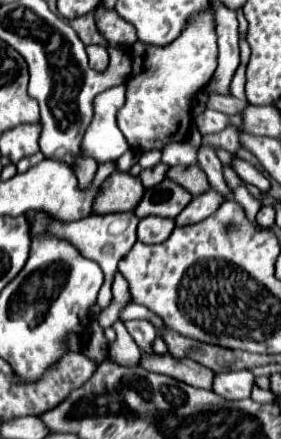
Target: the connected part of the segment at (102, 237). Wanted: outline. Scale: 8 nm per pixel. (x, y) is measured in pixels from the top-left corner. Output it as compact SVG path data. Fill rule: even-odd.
M108 213L108 215L92 215L92 217L86 217L86 219L80 219L80 221L74 221L74 223L62 223L60 221L53 221L48 231L58 237L68 237L68 241L72 241L78 251L96 261L100 265L100 269L104 271L106 275L106 281L98 293L98 305L100 309L106 309L112 301L112 291L110 291L110 283L112 283L112 277L114 273L118 271L116 265L120 261L120 257L124 257L124 253L128 253L128 249L132 249L132 245L136 243L136 227L138 227L138 217L134 213ZM112 231L122 231L122 233L112 233Z

